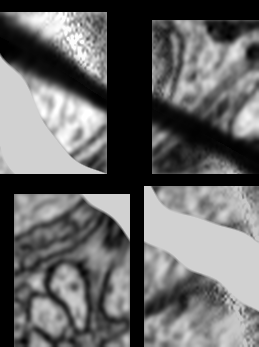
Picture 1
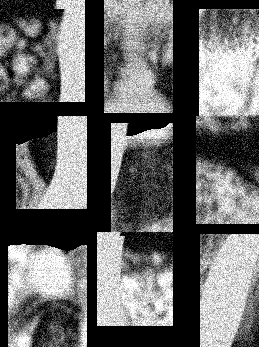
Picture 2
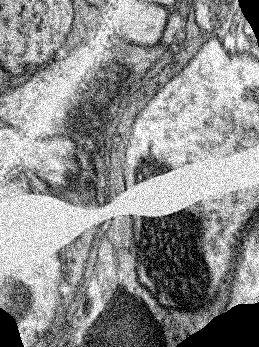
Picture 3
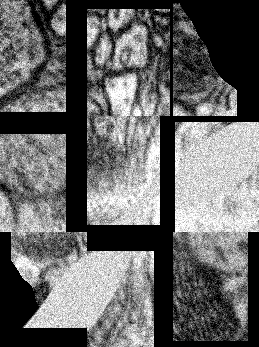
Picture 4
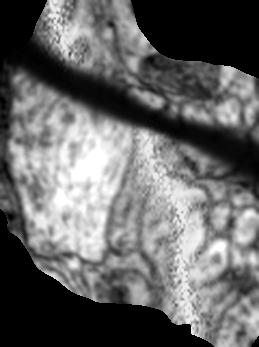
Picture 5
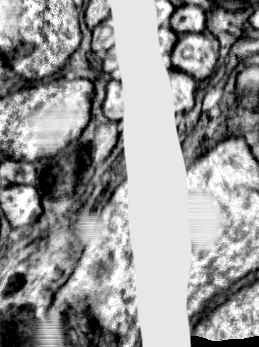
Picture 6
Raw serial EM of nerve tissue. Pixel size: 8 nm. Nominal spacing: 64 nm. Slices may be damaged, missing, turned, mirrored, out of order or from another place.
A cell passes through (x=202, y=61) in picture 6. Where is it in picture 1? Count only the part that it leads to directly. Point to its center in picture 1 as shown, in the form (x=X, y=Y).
(x=48, y=317)

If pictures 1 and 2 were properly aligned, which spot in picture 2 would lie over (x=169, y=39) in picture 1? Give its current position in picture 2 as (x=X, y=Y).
(x=75, y=342)

